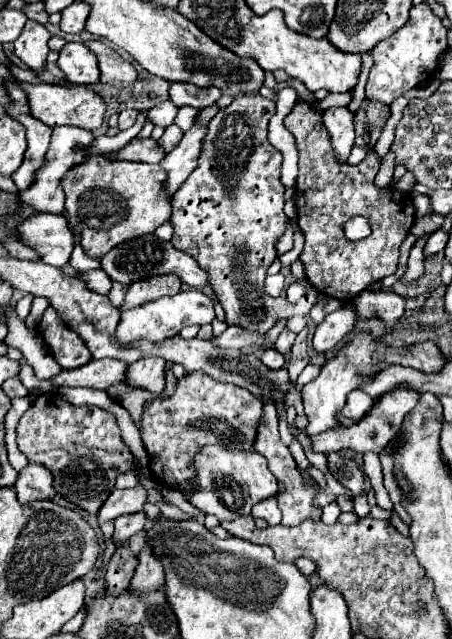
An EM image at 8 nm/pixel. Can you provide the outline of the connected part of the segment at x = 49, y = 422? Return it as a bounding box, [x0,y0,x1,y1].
[16,394,190,518]

